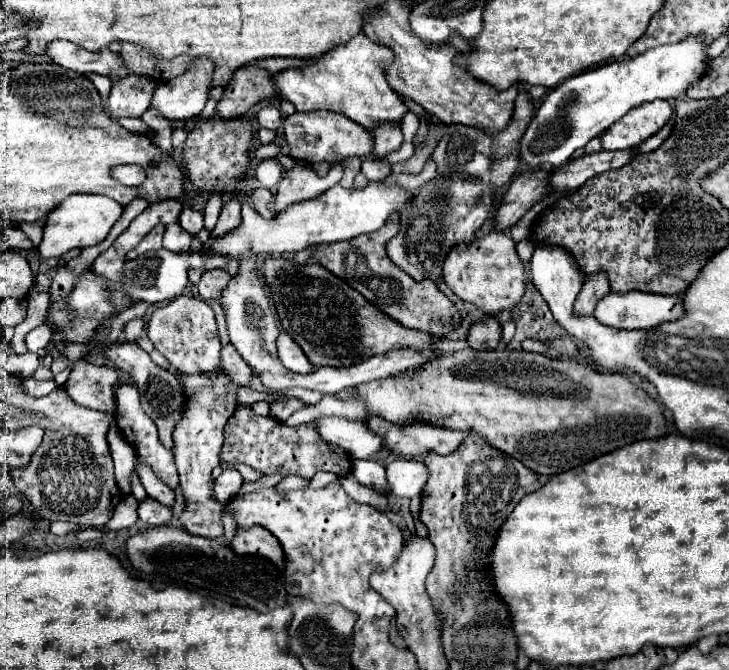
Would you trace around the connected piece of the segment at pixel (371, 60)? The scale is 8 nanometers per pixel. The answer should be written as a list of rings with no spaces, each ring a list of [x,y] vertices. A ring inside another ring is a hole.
[[[363,32],[343,42],[319,58],[311,58],[313,64],[303,68],[289,68],[273,76],[277,94],[291,102],[297,112],[329,110],[351,118],[353,122],[373,128],[375,122],[395,120],[401,122],[407,106],[401,102],[399,94],[385,80],[385,66],[391,62],[391,50],[383,44],[371,42]]]

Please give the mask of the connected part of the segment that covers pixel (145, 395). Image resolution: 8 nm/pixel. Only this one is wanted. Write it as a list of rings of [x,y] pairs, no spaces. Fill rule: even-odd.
[[[115,342],[103,354],[135,382],[135,386],[139,388],[143,410],[151,410],[151,420],[159,428],[159,438],[163,440],[165,446],[171,448],[173,446],[171,434],[175,430],[175,424],[179,424],[179,418],[183,418],[183,412],[185,412],[185,392],[183,392],[183,386],[179,384],[177,376],[173,372],[169,372],[169,370],[159,368],[151,360],[151,356],[139,348],[137,342]]]

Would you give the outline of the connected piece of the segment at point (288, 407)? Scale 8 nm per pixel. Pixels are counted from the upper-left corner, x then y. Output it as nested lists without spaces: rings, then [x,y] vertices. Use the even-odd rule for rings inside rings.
[[[296,399],[277,401],[270,405],[270,416],[281,422],[285,422],[292,413],[303,408],[305,408],[305,405]]]

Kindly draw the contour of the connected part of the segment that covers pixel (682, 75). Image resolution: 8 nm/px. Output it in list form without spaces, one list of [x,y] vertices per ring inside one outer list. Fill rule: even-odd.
[[[689,38],[679,44],[651,48],[635,58],[613,60],[565,80],[547,94],[535,112],[531,124],[519,140],[519,160],[531,168],[559,168],[571,158],[575,150],[583,148],[591,138],[601,136],[631,108],[657,98],[677,100],[685,96],[685,90],[697,82],[709,66],[705,52],[707,48],[699,40]]]

